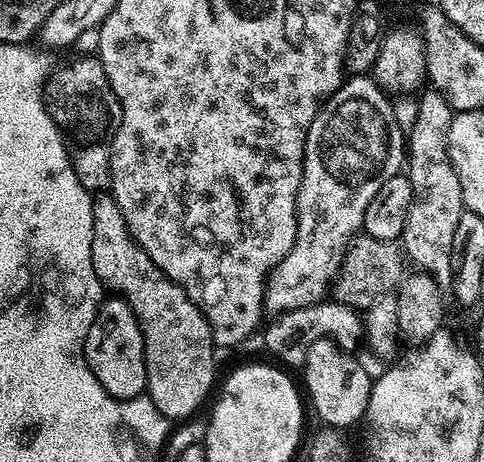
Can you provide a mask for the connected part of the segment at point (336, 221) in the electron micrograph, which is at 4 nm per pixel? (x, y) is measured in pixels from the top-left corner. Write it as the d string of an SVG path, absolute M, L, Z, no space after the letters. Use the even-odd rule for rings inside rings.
M351 77L344 82L343 86L337 88L334 93L320 106L318 113L315 115L313 125L307 134L307 144L303 150L303 180L299 186L299 196L297 197L297 237L293 249L289 249L287 256L279 262L275 270L271 272L271 277L267 281L267 297L265 307L268 312L282 313L292 311L293 309L301 309L308 307L314 303L320 302L328 294L331 280L334 279L335 273L341 261L343 254L347 252L347 246L350 245L352 239L360 234L363 226L363 218L365 217L365 209L369 209L369 201L373 201L373 196L377 194L377 189L381 189L381 185L385 185L385 181L389 177L400 174L401 168L405 163L405 132L397 125L397 117L393 113L393 102L389 98L388 92L384 91L374 78L371 77Z

